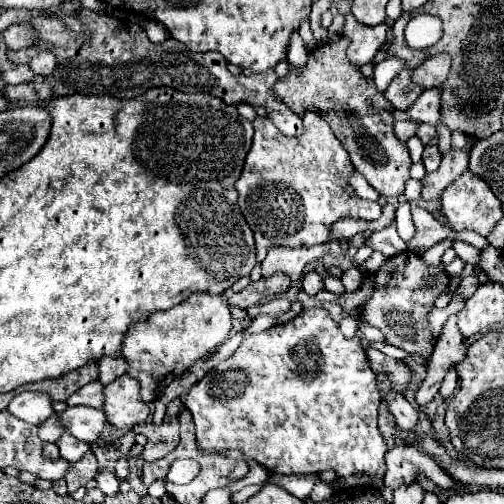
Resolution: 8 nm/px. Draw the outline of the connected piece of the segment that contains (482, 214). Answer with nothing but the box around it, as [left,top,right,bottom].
[441,170,503,236]

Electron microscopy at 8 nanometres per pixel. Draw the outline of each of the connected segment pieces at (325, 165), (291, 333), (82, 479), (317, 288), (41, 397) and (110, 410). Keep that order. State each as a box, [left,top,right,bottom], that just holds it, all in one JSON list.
[[235,112,381,262],[185,308,387,488],[65,450,97,494],[303,270,325,296],[7,392,55,426],[103,374,151,430]]

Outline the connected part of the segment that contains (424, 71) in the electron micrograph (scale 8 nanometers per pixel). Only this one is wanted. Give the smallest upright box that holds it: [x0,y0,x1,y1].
[411,54,451,90]

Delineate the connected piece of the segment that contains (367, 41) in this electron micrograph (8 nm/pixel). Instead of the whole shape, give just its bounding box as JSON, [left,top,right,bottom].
[343,14,387,66]

